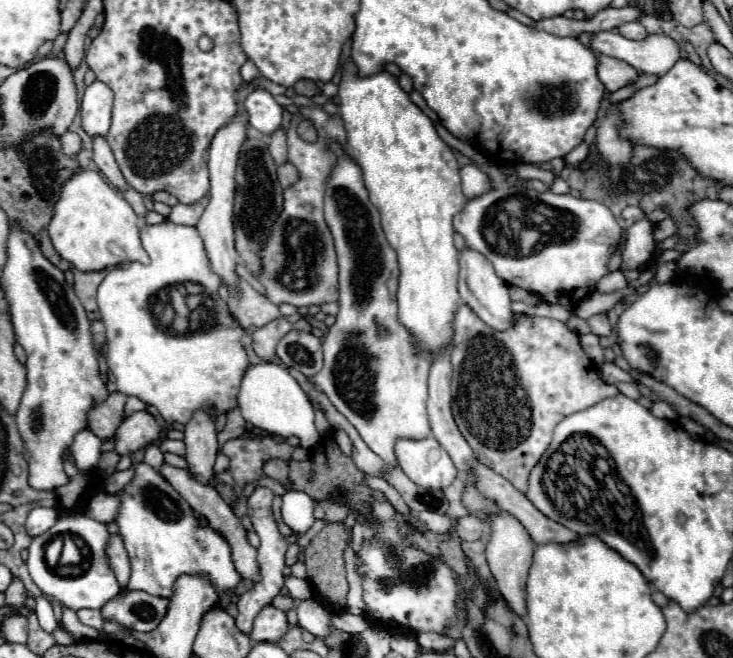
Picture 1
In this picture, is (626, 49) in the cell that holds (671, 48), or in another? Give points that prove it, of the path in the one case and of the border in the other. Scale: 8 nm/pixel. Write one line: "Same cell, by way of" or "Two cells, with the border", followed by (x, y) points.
Same cell, by way of (649, 53)

